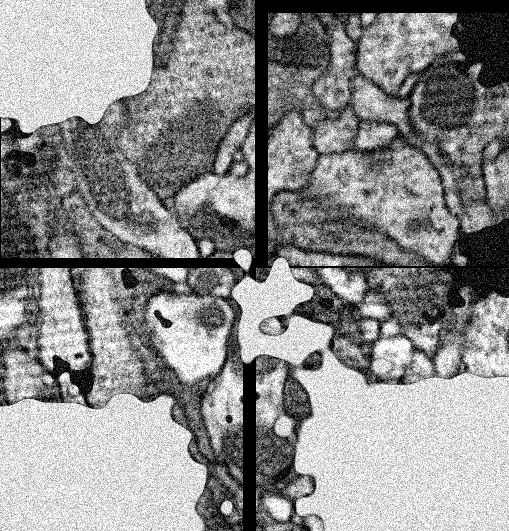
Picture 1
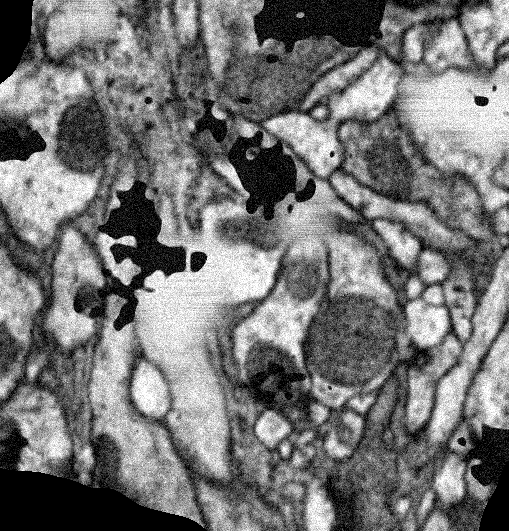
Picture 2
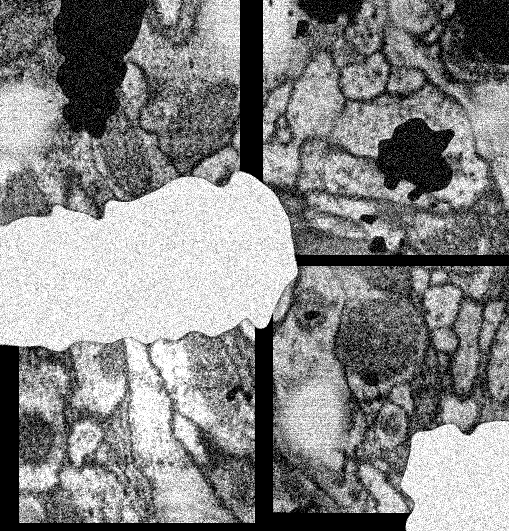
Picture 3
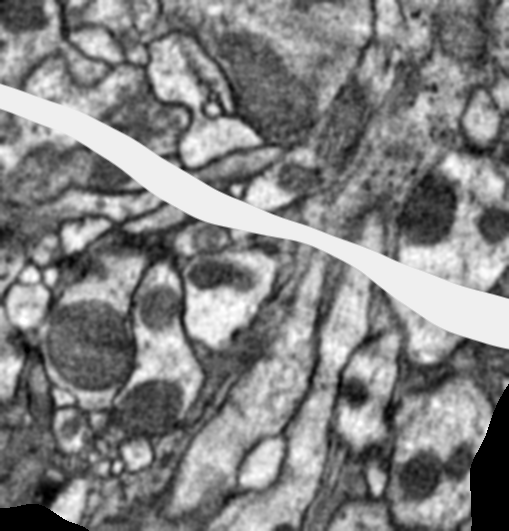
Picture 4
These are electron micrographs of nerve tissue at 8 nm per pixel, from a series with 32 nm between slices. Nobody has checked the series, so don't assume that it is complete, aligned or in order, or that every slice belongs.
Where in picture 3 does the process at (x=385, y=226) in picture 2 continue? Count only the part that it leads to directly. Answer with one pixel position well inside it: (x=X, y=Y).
(x=390, y=240)

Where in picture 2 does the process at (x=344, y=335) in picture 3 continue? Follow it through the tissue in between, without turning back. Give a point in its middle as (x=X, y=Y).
(x=359, y=338)

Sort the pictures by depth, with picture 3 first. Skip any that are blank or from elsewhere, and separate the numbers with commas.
3, 1, 4, 2

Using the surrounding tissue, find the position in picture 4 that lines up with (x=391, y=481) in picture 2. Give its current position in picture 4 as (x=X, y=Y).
(x=8, y=456)

